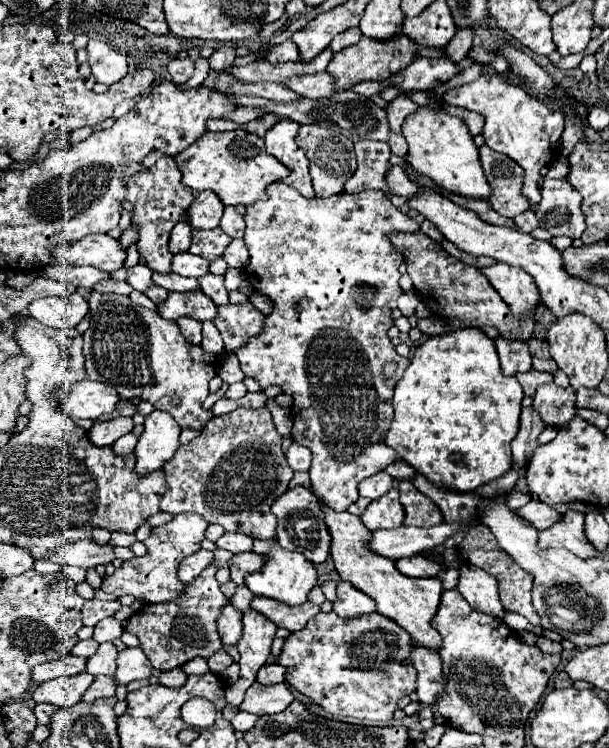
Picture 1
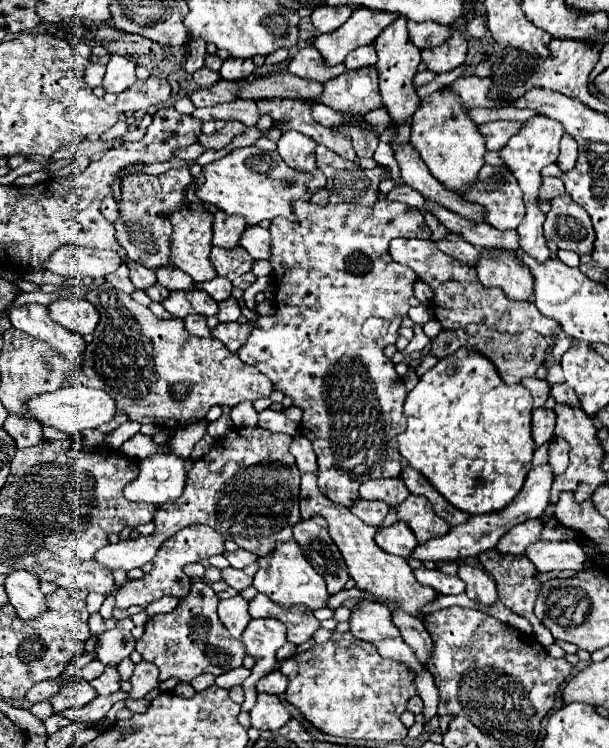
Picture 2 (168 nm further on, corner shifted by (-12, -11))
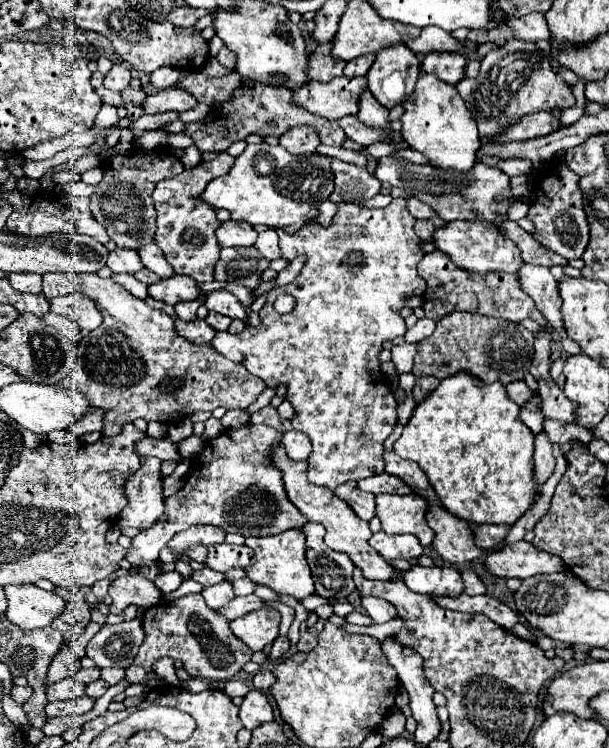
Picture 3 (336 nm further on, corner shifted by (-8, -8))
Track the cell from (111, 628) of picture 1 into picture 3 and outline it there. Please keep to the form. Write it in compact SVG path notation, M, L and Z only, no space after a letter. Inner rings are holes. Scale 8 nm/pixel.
M138 618L122 624L104 624L100 632L88 642L86 656L102 668L122 666L128 668L138 652L138 646L144 640L144 630Z

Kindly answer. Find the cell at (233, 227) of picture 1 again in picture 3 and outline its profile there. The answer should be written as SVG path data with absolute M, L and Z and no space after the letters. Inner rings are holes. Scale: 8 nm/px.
M268 228L268 230L260 232L254 248L256 248L266 260L276 260L276 258L280 258L280 248L278 248L278 234L276 234L276 230Z

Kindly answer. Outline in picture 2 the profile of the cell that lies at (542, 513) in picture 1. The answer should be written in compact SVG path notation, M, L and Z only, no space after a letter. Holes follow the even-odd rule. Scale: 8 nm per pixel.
M528 519L524 523L518 523L516 527L512 527L512 531L508 531L508 535L500 539L500 543L496 545L496 551L520 555L528 545L540 539L540 531L542 531L542 523L538 519Z

